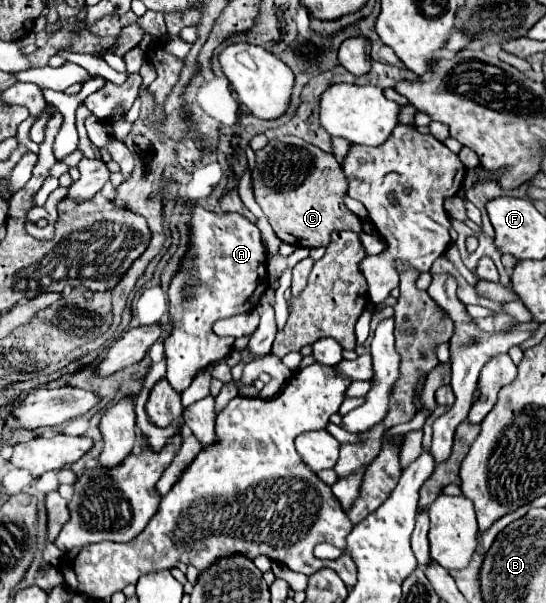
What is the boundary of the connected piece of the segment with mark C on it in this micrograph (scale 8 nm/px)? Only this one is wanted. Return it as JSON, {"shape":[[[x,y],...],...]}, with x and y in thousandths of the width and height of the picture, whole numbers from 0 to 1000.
{"shape":[[[513,224],[476,250],[469,250],[469,277],[462,284],[465,330],[480,343],[502,386],[542,410],[597,410],[604,386],[615,380],[659,386],[659,363],[634,347],[626,327],[637,303],[612,257],[593,254],[564,234],[538,224]]]}

